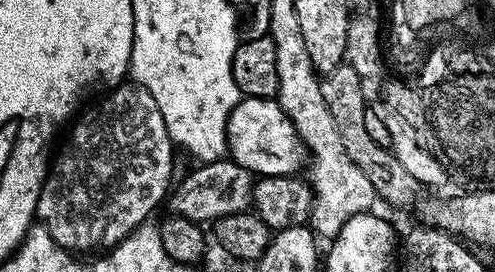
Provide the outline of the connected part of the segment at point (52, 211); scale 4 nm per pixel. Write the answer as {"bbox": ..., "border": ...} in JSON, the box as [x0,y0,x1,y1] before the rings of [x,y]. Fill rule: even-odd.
{"bbox":[35,83,173,253],"border":[[[123,83],[96,101],[99,102],[92,109],[84,108],[78,114],[71,137],[56,161],[54,158],[35,200],[36,220],[46,227],[59,246],[71,253],[85,249],[107,251],[117,246],[115,244],[125,240],[162,201],[164,204],[173,185],[173,142],[161,111],[157,111],[157,103],[153,103],[153,95],[137,84]]]}

